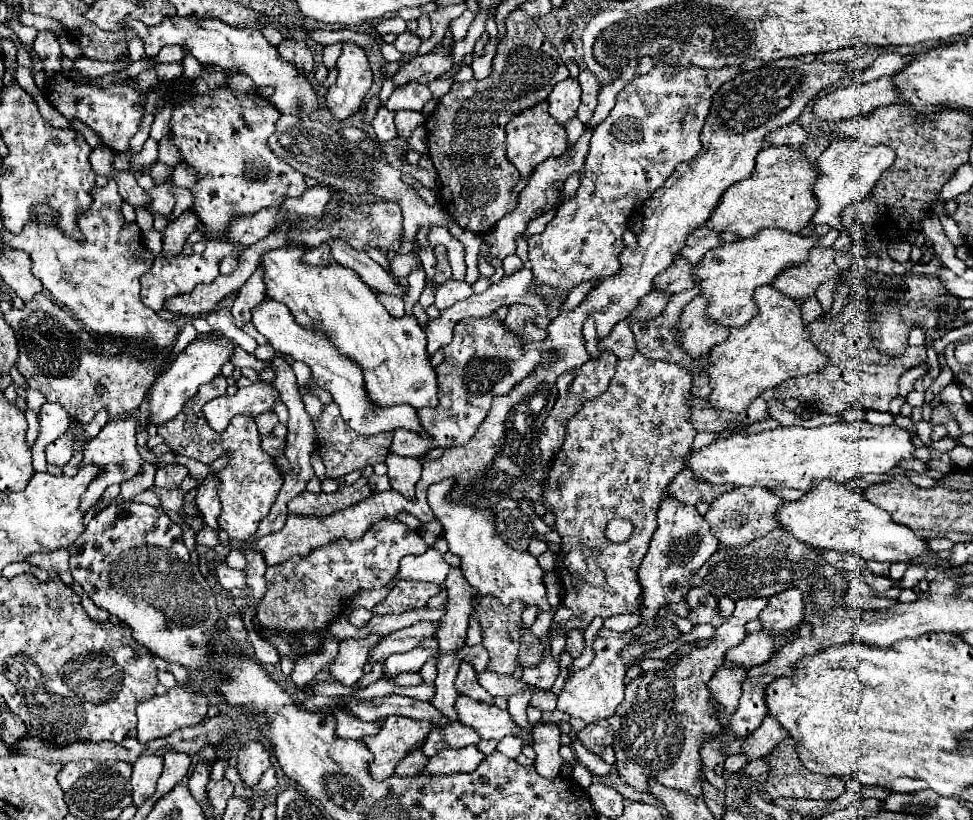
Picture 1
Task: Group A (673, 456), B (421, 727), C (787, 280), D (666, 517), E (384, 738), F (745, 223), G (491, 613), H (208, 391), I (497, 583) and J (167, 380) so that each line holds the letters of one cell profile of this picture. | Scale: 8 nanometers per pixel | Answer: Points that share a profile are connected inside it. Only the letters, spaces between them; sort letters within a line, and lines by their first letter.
A
B E
C
D
F
G
H
I
J

